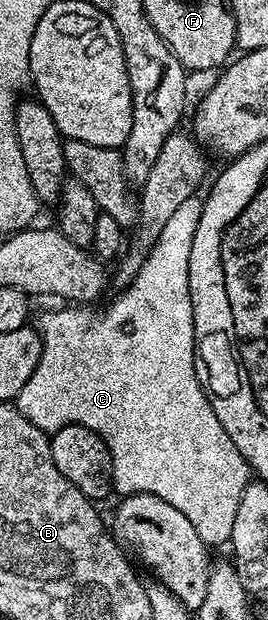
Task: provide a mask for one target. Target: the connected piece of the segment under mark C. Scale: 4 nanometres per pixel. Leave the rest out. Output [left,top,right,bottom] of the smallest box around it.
[16,194,252,545]

